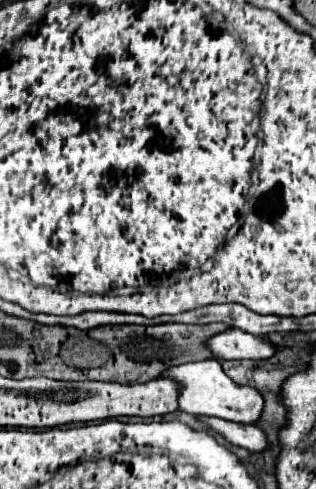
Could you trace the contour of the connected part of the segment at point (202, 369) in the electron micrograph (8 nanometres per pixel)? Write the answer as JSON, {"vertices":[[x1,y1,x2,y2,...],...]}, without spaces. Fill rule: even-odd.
{"vertices":[[216,359,182,363,178,367,168,367,160,373,162,379,174,379,178,383,178,407,190,415,212,415,238,423,254,423,262,411,262,395,252,387,238,387,222,371]]}

